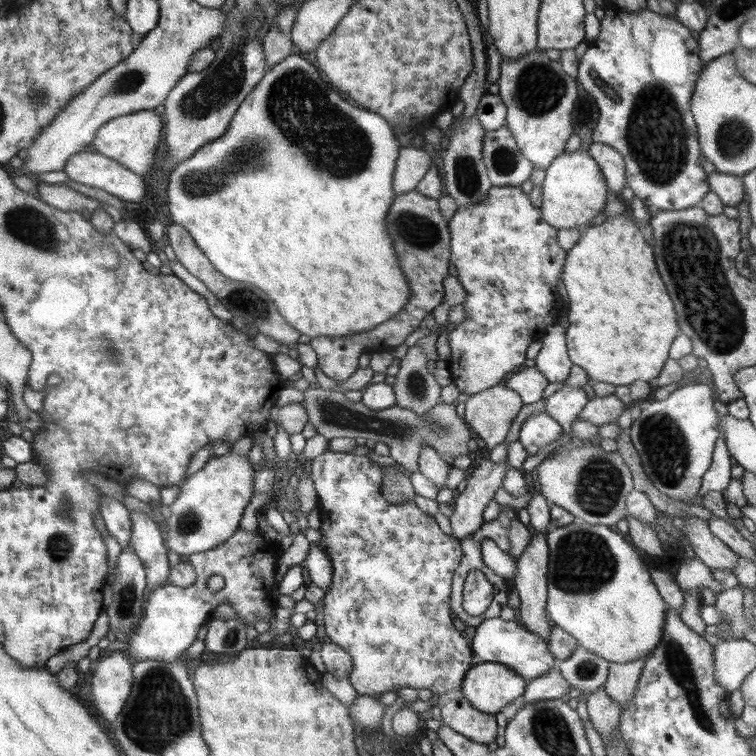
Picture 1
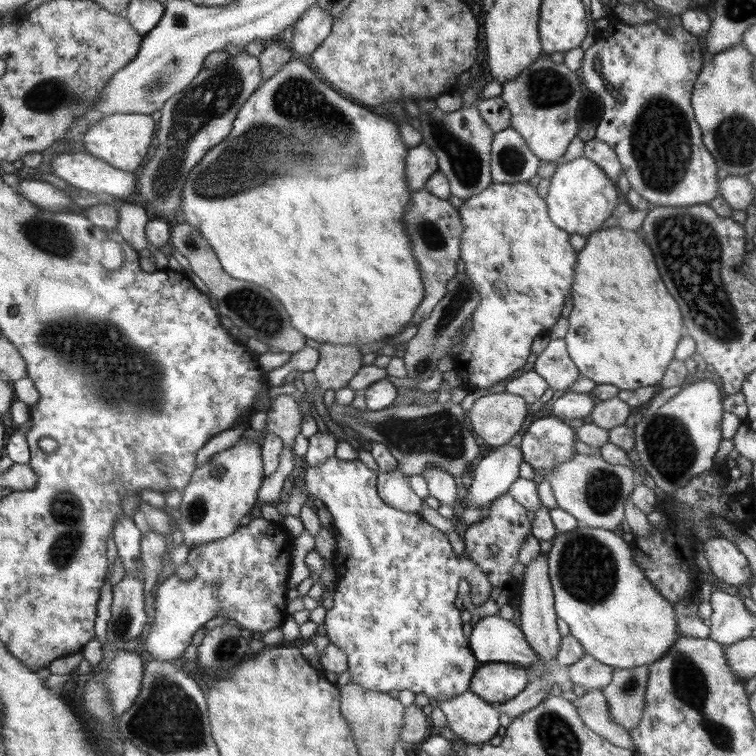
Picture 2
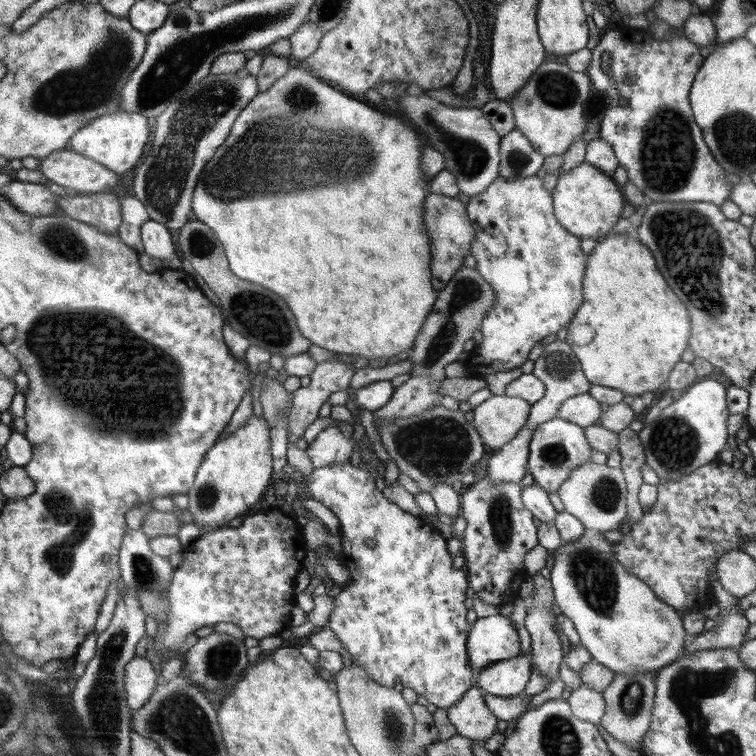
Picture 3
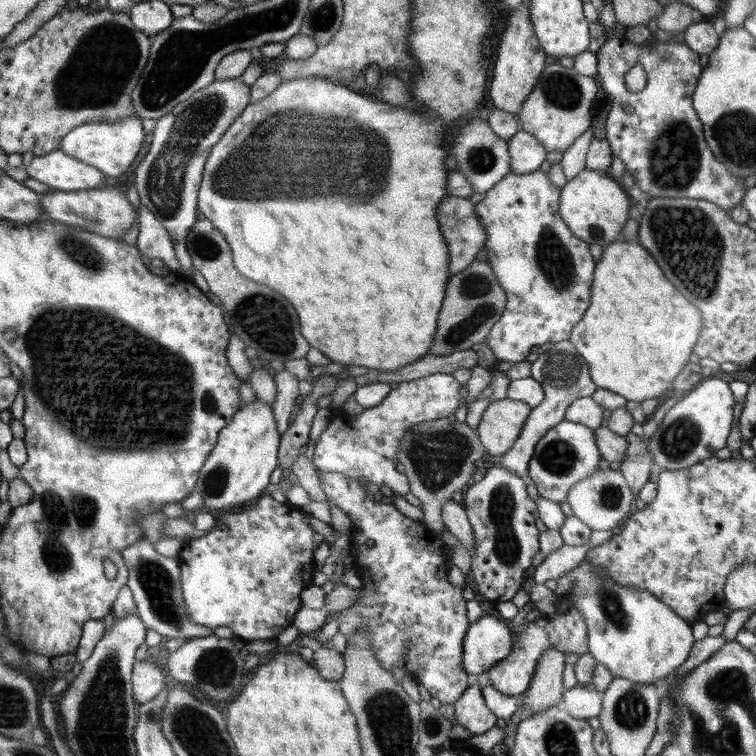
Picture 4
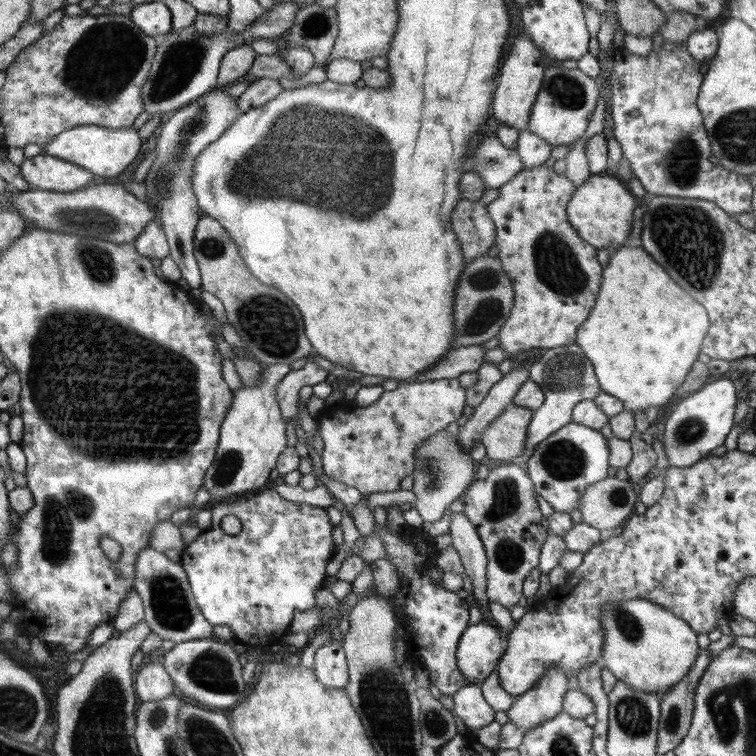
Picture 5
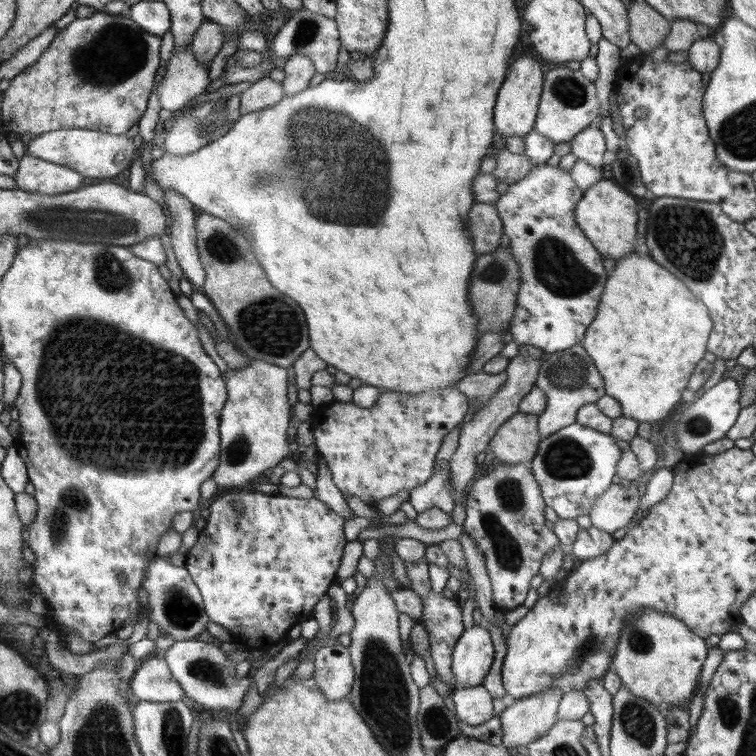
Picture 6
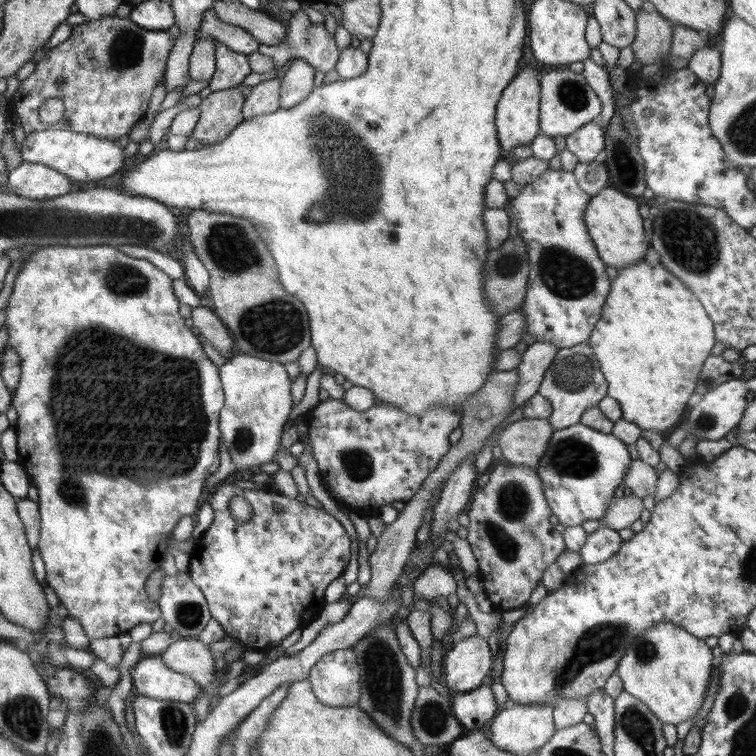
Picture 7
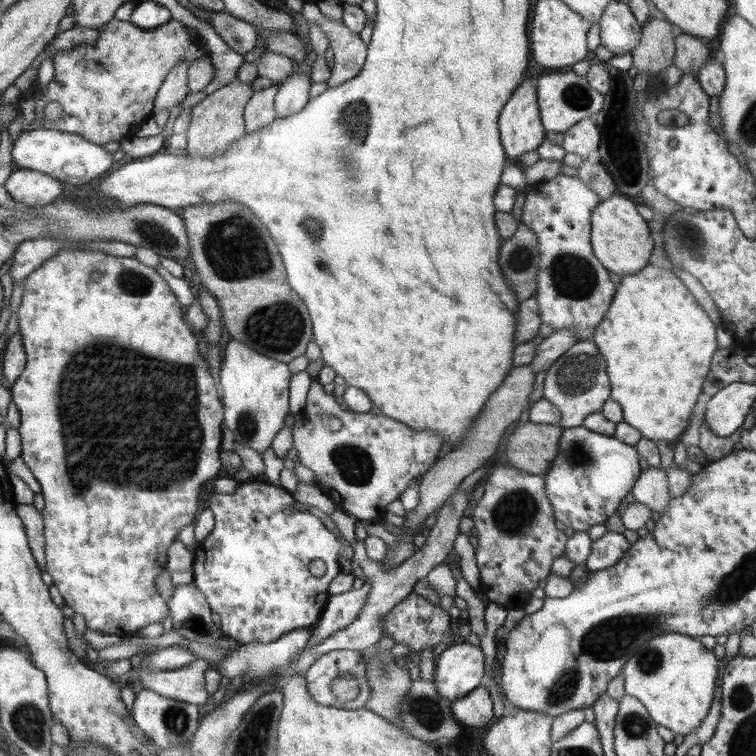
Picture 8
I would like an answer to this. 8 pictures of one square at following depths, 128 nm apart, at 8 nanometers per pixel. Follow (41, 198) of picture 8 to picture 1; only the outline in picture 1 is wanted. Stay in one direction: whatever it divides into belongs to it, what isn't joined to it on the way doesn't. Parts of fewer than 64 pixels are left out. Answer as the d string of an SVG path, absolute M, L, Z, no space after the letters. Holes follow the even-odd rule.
M82 151L73 154L64 164L64 171L70 180L75 180L89 187L100 188L100 190L105 190L108 194L114 194L114 196L118 196L126 202L140 202L144 198L146 186L148 186L147 177L132 172L117 160L112 160L102 153Z

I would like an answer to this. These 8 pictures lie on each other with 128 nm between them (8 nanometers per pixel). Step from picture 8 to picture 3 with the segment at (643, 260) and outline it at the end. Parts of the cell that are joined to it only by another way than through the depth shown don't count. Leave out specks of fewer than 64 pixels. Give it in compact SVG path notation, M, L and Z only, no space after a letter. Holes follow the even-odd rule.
M586 161L560 174L551 196L556 220L579 239L593 238L596 241L613 233L612 228L622 216L626 201L622 187L611 176Z

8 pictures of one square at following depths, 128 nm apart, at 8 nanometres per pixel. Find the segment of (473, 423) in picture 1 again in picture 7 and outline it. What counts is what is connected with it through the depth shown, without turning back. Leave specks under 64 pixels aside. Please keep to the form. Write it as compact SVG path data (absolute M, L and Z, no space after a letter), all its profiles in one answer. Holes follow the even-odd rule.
M523 417L503 428L498 444L508 463L536 471L553 432L547 419Z

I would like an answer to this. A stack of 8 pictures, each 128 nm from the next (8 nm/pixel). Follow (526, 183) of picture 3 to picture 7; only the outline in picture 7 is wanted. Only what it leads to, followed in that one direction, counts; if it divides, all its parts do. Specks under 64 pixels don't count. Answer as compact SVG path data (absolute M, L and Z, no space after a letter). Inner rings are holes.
M548 168L534 182L522 185L520 194L509 198L504 208L509 218L514 220L520 238L524 240L530 264L528 288L520 308L526 318L526 333L532 334L538 342L554 344L558 351L588 342L610 292L611 280L606 274L606 265L600 259L584 222L584 211L590 197L580 188L573 172Z

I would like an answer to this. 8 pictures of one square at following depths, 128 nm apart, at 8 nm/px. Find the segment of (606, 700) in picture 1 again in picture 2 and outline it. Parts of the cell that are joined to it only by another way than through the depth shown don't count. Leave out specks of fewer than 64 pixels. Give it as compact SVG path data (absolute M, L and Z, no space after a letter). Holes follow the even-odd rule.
M602 690L587 691L584 696L578 698L575 706L584 724L595 734L620 748L634 748L629 732L612 719L608 701Z

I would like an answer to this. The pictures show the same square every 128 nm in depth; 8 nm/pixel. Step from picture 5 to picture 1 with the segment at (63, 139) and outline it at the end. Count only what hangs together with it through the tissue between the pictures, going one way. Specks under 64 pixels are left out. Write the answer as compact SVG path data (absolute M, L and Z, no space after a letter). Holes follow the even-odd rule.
M144 110L110 119L98 128L92 142L96 152L117 160L132 172L148 179L155 168L156 148L162 140L162 128L164 128L164 123L162 123L161 116L153 110Z

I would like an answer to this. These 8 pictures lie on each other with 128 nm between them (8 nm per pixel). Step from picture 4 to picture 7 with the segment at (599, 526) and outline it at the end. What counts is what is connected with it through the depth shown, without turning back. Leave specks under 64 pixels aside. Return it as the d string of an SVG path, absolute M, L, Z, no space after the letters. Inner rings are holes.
M616 496L610 501L610 507L606 508L599 522L603 527L616 532L630 529L643 510L644 503L638 496Z

